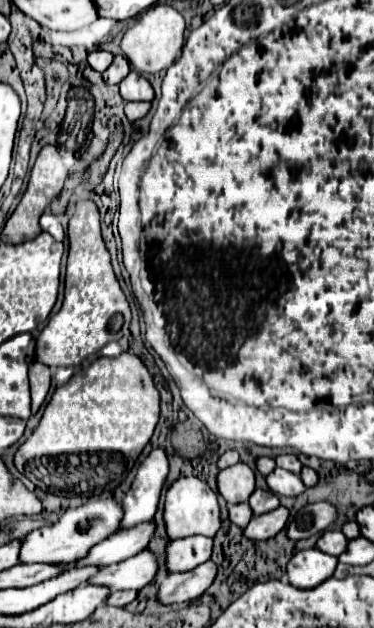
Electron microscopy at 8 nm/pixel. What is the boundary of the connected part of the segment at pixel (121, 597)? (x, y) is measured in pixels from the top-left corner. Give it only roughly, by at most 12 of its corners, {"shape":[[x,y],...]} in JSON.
{"shape":[[112,591],[108,605],[124,607],[138,597],[138,591]]}

